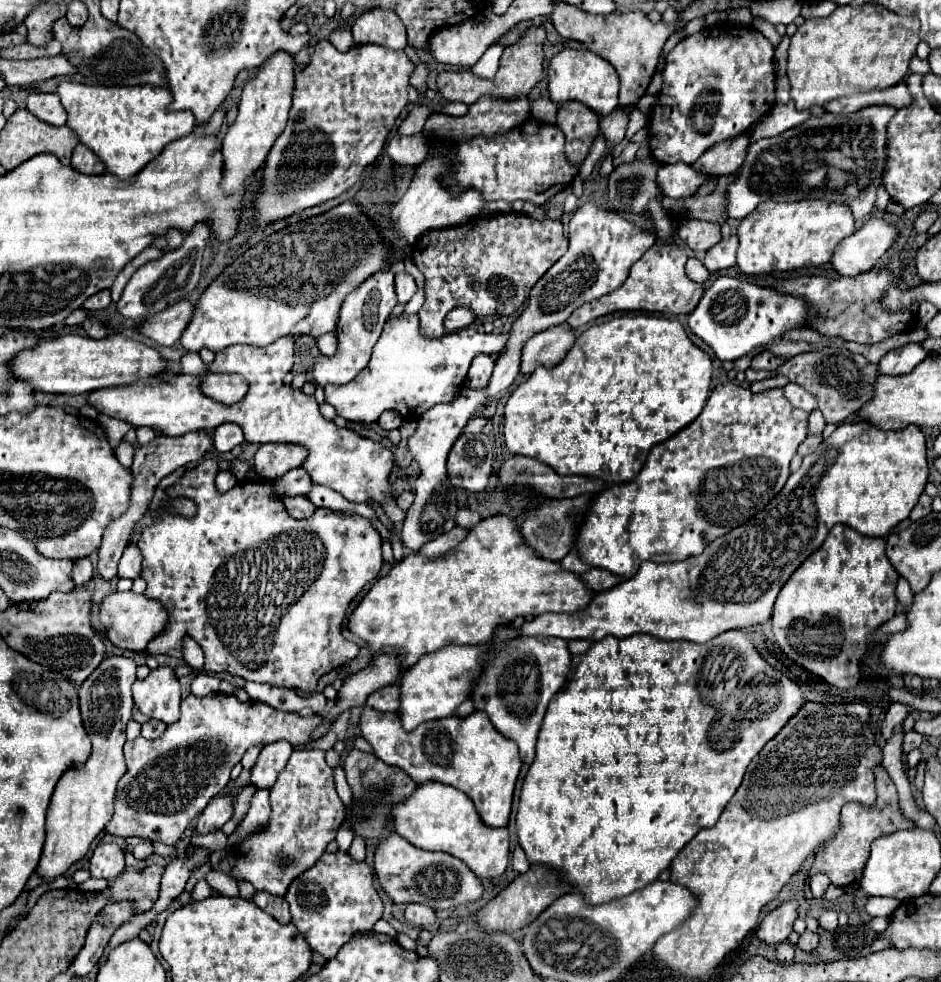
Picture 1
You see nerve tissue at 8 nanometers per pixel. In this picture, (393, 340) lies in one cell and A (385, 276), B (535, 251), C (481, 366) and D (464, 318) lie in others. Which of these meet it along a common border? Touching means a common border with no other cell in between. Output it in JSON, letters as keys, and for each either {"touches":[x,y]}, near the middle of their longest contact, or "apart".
{"A":{"touches":[364,367]},"B":{"touches":[423,332]},"C":{"touches":[471,364]},"D":{"touches":[459,329]}}

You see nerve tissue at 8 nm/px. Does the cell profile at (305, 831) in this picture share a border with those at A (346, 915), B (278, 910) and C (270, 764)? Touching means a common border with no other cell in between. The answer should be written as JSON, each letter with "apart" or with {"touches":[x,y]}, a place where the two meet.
{"A":{"touches":[303,873]},"B":{"touches":[270,893]},"C":{"touches":[282,769]}}

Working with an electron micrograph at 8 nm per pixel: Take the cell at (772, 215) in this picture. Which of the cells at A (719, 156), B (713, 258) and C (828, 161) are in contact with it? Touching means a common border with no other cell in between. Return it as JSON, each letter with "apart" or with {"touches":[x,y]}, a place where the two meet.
{"A":"apart","B":{"touches":[737,248]},"C":{"touches":[804,199]}}

